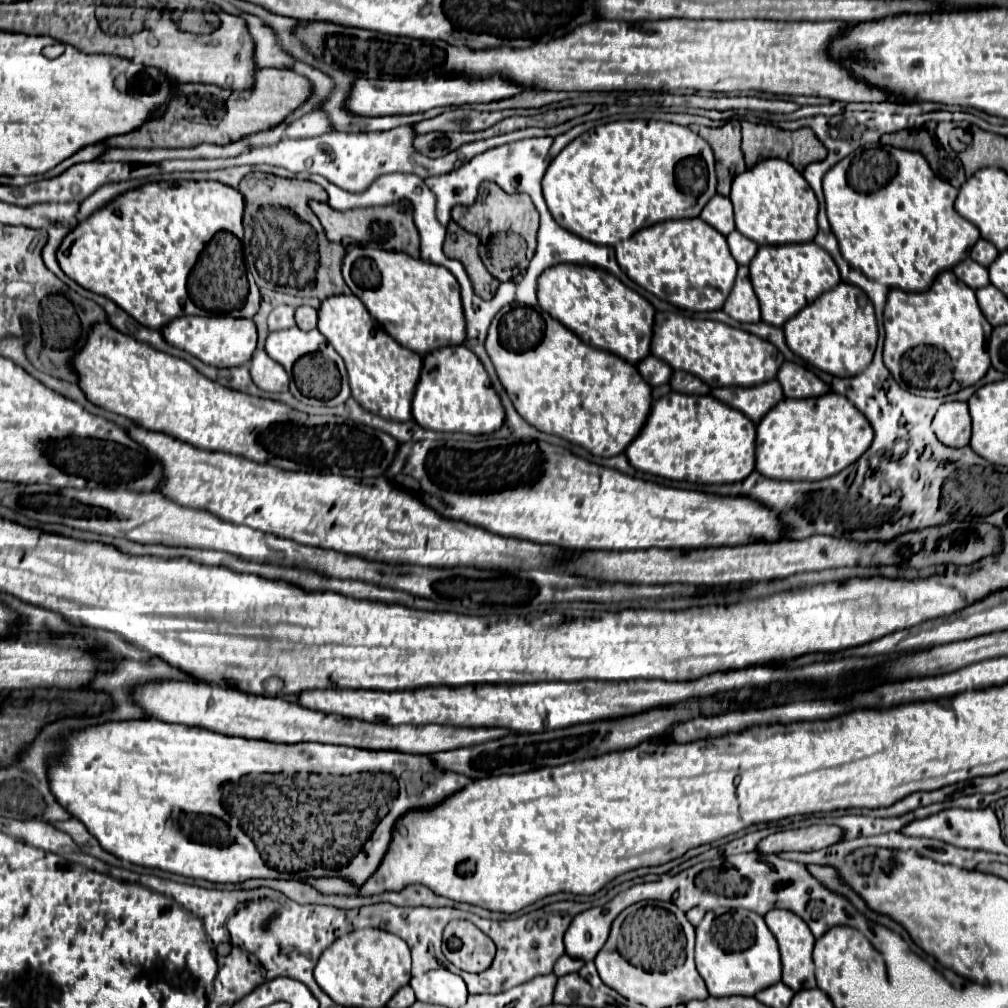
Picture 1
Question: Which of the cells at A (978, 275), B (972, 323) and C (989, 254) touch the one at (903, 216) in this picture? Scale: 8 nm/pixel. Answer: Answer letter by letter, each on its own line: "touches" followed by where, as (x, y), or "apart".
A: touches (958, 263)
B: touches (920, 291)
C: touches (972, 246)

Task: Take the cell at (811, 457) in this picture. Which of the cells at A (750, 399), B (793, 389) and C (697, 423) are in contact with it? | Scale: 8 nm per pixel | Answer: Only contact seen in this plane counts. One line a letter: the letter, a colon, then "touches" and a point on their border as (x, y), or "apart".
A: touches (770, 409)
B: touches (806, 397)
C: touches (754, 446)

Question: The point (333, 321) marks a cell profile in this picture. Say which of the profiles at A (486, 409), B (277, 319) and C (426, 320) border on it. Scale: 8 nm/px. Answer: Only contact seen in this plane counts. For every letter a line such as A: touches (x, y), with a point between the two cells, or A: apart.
A: touches (415, 388)
B: apart
C: touches (383, 328)

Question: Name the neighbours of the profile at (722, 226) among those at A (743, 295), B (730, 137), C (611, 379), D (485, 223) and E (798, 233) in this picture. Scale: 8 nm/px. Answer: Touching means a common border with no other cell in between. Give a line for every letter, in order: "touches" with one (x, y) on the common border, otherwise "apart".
A: apart
B: touches (722, 194)
C: apart
D: apart
E: touches (732, 211)

